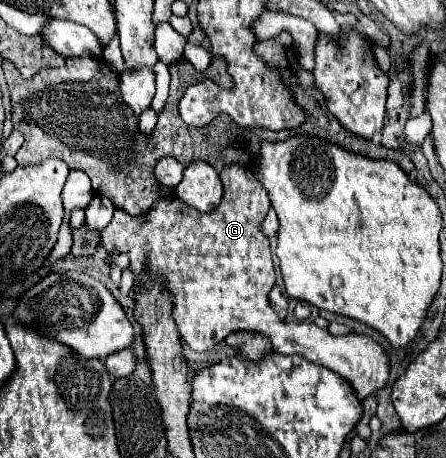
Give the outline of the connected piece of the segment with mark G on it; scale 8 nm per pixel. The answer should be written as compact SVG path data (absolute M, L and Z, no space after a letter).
M231 165L224 169L219 177L225 187L221 205L211 213L195 211L193 207L185 205L181 199L159 199L153 209L147 213L147 217L133 217L125 213L123 209L117 209L111 223L101 233L101 243L107 253L125 253L129 257L129 269L135 275L135 287L131 291L131 297L141 289L141 275L149 273L153 277L159 277L165 283L167 295L173 303L173 319L177 323L181 341L187 343L193 351L207 351L221 343L229 333L233 331L257 331L263 335L269 335L273 349L283 355L301 355L307 361L327 367L345 381L349 381L355 395L363 401L371 393L377 393L381 387L385 387L389 377L389 359L385 357L383 349L369 337L361 335L343 335L333 337L325 329L319 329L315 323L303 321L303 323L285 323L277 317L277 313L271 307L269 291L275 285L275 265L273 255L269 247L269 237L261 231L261 223L271 207L269 197L263 189L263 185L255 179L250 169L241 169L237 165Z

